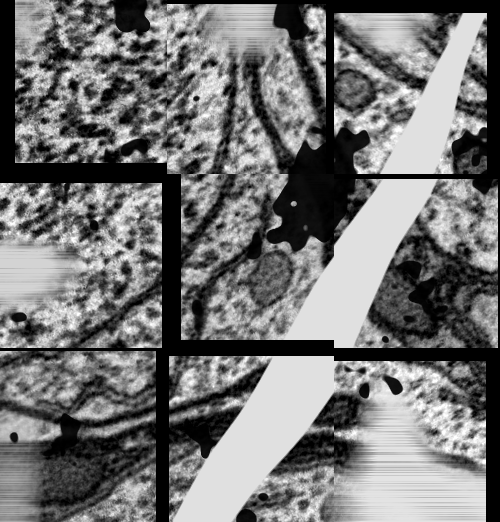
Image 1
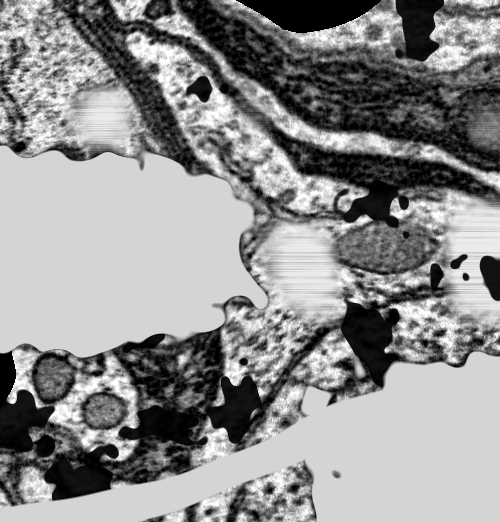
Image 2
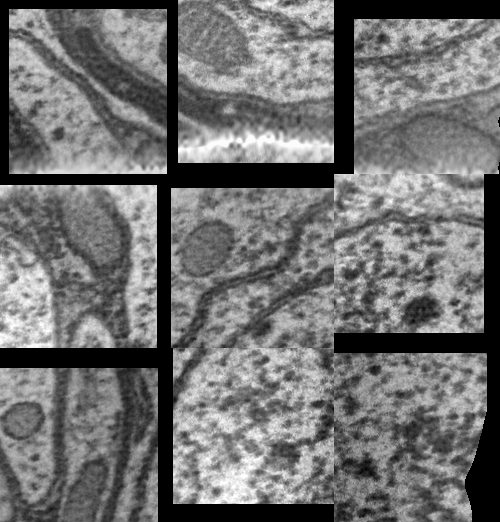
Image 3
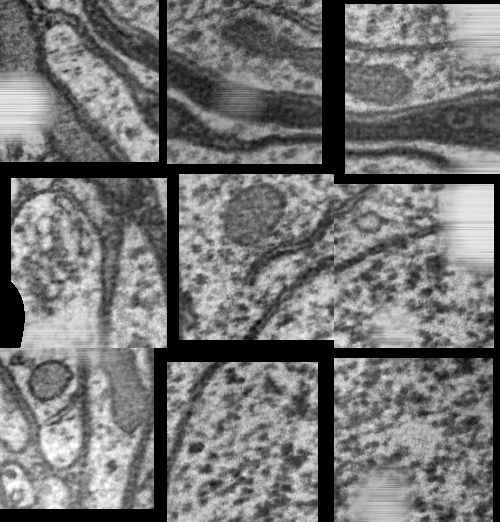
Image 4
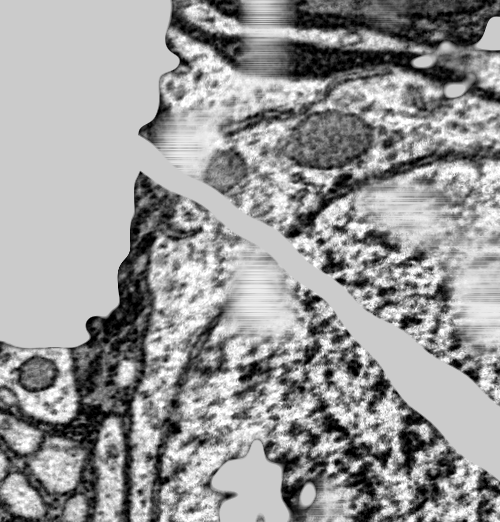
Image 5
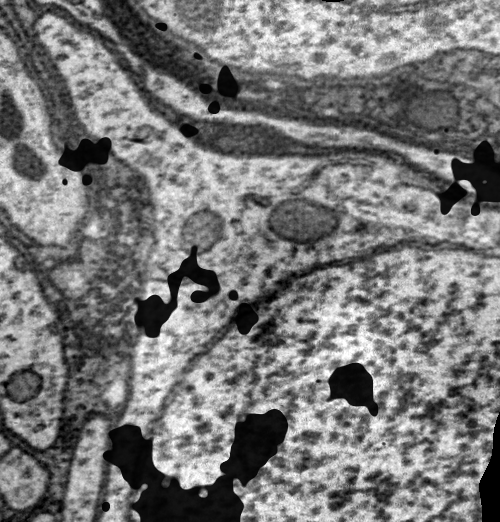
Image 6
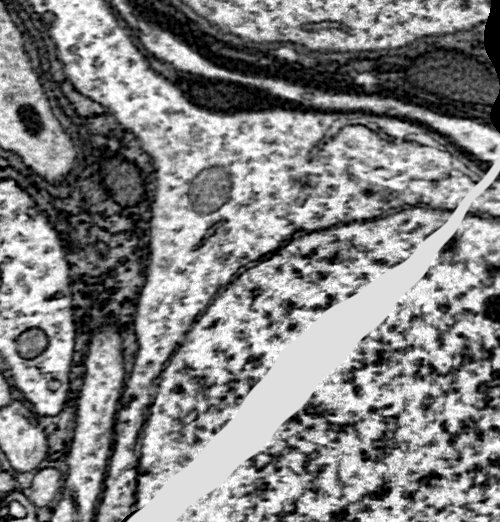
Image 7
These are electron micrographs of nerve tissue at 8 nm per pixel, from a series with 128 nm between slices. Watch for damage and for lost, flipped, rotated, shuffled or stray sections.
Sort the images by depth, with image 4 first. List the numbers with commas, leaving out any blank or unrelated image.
4, 3, 1, 7, 6, 5, 2

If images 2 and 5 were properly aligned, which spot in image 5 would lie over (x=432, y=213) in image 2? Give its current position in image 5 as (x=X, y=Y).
(x=375, y=99)

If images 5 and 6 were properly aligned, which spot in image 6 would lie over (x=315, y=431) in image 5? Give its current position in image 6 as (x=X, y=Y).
(x=291, y=480)

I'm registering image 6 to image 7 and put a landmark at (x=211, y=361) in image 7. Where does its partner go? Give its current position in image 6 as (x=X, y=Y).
(x=206, y=404)

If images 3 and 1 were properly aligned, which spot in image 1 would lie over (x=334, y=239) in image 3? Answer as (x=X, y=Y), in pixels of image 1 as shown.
(x=112, y=321)

